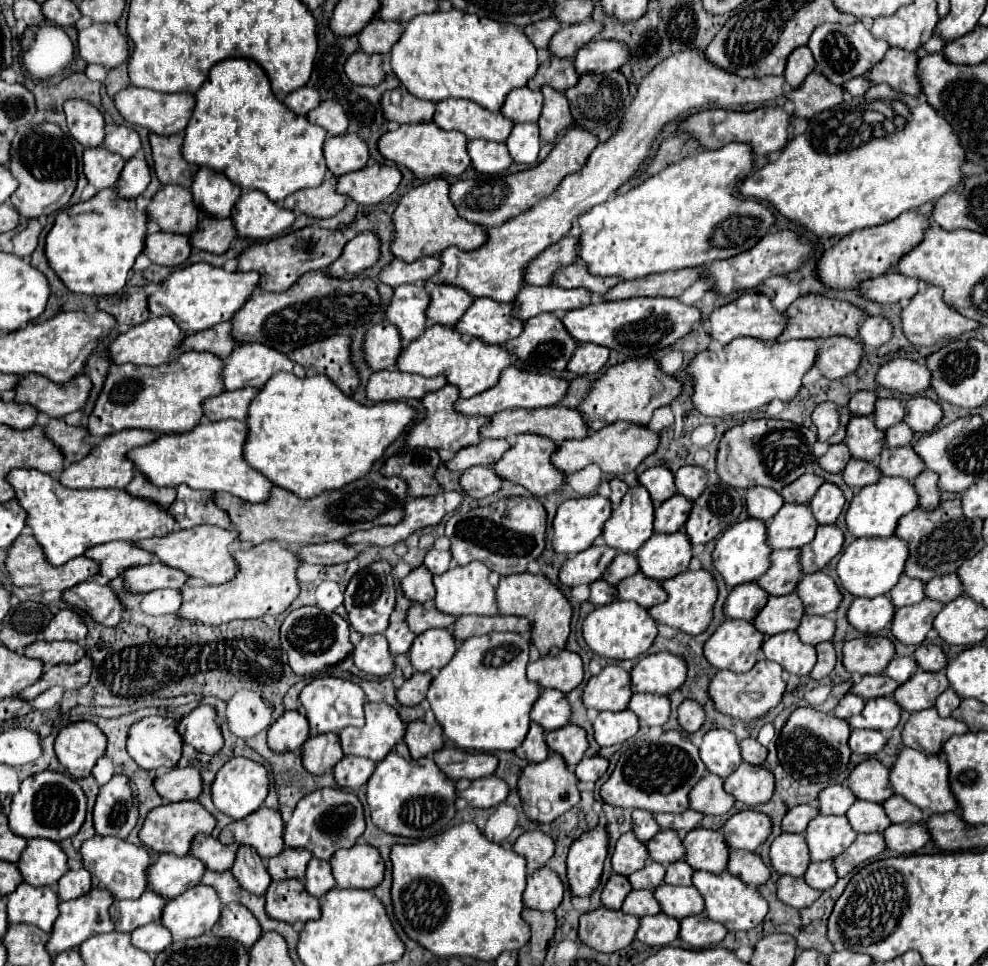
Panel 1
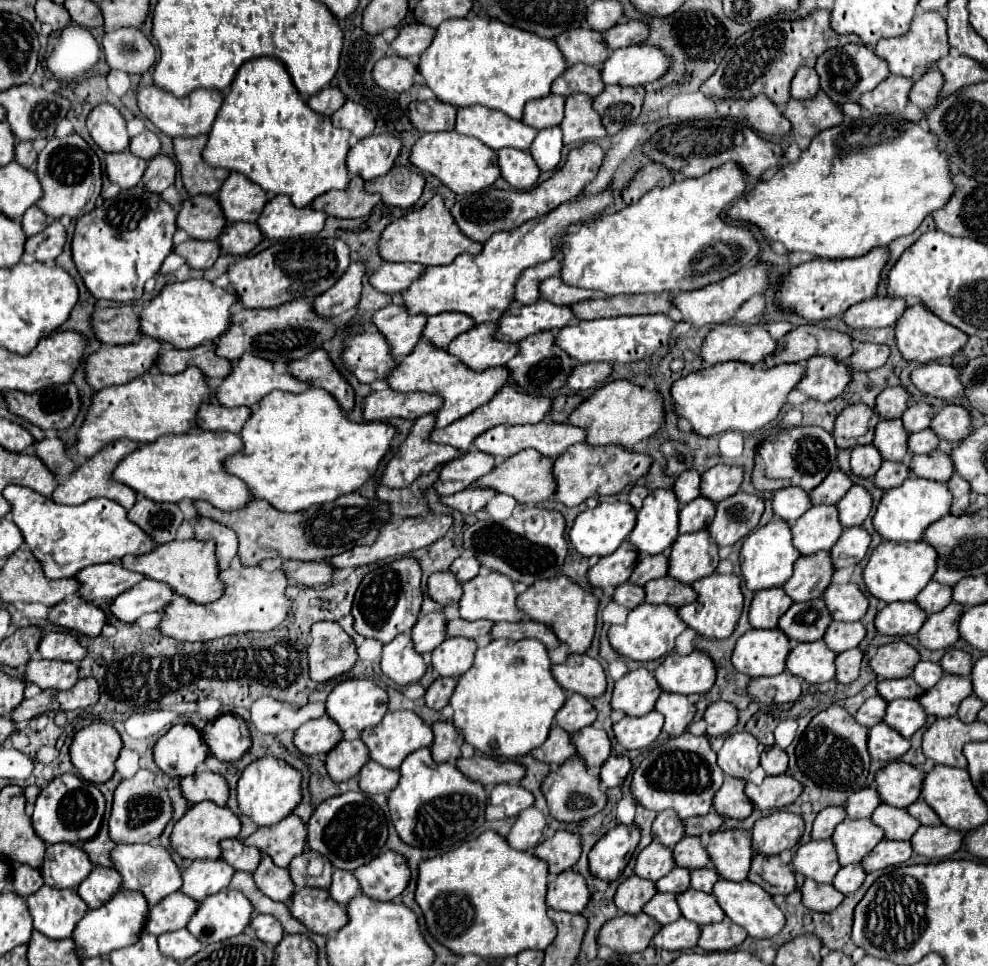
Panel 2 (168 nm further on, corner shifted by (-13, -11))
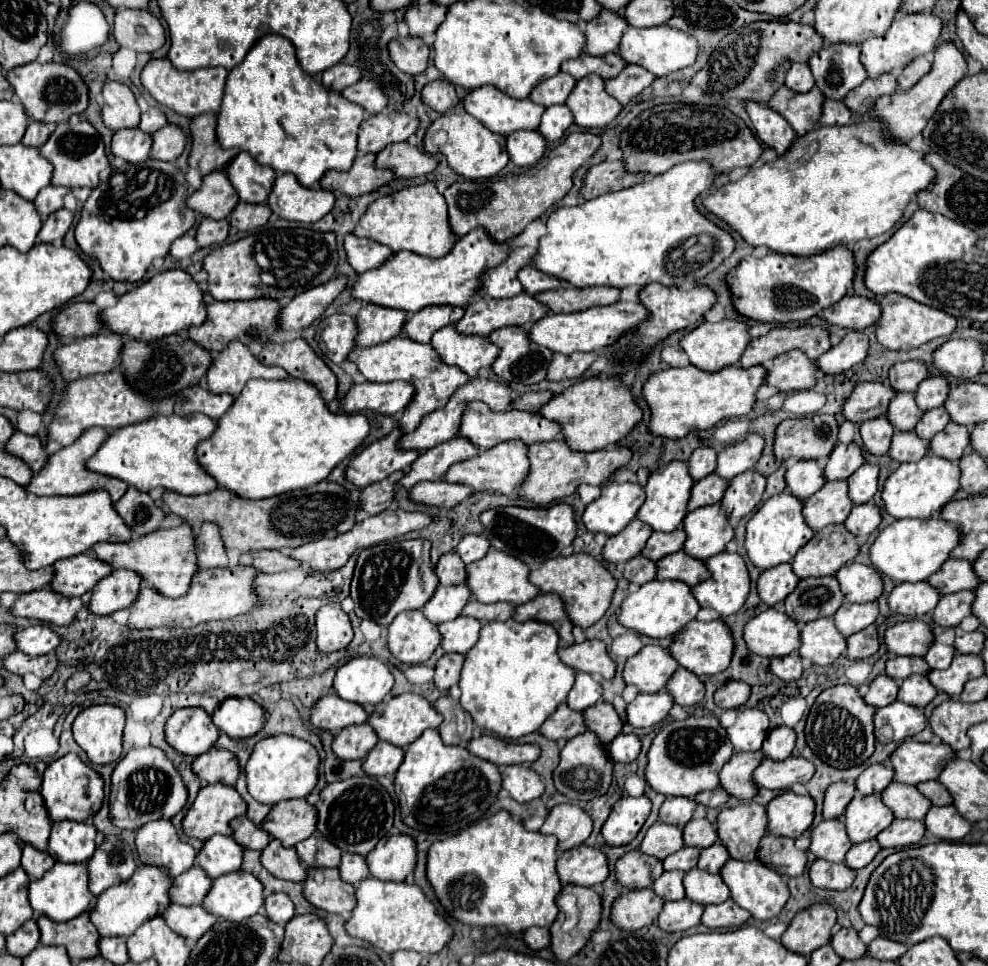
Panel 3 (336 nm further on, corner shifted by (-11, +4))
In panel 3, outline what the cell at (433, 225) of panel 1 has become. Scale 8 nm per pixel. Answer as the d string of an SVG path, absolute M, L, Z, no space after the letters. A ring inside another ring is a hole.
M432 182L410 186L388 196L380 196L368 206L364 216L354 226L352 234L358 238L370 238L374 242L380 242L392 248L394 252L408 250L408 252L428 256L428 258L446 256L446 252L456 242L456 236L450 230L444 196L438 194Z

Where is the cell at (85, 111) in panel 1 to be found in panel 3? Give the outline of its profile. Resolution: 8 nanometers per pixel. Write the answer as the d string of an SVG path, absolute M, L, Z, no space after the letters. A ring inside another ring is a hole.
M106 82L102 94L106 100L106 106L102 108L102 120L110 130L138 128L140 108L130 86L122 82Z

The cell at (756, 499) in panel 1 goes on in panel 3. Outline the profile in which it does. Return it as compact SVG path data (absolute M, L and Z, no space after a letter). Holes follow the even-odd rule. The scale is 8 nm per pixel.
M798 460L786 470L788 490L802 500L818 492L826 482L824 464L818 460Z

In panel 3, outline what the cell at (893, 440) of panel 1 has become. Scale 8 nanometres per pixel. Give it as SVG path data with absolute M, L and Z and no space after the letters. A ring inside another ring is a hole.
M944 406L928 410L922 416L922 420L916 424L916 434L922 436L922 440L930 440L934 434L938 434L940 430L944 430L948 422L950 422L950 414L946 412Z

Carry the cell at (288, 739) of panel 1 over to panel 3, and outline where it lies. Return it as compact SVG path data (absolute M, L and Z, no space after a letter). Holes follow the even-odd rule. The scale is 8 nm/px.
M332 692L314 704L312 726L316 730L330 730L336 734L346 726L366 722L368 716L370 714L366 712L366 708L362 708L356 702L342 700L338 694Z

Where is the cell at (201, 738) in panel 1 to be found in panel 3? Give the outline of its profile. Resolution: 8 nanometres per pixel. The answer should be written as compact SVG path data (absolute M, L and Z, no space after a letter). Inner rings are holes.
M226 698L212 714L214 724L230 738L248 738L264 728L266 710L252 698Z

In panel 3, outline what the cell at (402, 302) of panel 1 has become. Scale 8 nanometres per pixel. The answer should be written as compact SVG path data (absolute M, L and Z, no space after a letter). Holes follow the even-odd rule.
M374 304L362 306L362 310L356 314L356 346L368 348L374 344L382 344L390 338L396 338L402 332L404 320L404 312L394 312L390 308L374 308Z

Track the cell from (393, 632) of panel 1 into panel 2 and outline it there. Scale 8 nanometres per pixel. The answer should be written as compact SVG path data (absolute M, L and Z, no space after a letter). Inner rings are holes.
M428 613L416 621L416 625L410 631L416 653L420 655L430 653L434 651L434 647L438 647L446 639L444 623L446 623L444 613Z

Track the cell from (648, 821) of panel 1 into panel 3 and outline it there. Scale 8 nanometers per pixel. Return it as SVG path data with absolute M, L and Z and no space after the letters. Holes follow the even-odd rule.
M668 798L660 808L660 820L666 824L684 826L692 818L696 806L698 804L692 798Z

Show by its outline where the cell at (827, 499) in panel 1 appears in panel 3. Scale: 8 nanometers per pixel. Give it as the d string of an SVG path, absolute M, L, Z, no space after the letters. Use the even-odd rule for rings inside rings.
M862 464L848 478L850 498L854 500L854 504L866 504L866 502L872 500L872 496L878 490L878 474L880 474L878 466L874 466L874 464Z

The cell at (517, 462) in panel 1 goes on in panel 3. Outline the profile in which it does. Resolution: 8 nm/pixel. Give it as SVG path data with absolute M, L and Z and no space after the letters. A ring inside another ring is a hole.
M508 440L500 442L494 448L482 450L476 458L456 462L448 468L444 480L454 482L454 484L466 484L476 492L494 492L494 494L512 494L522 480L526 480L526 468L530 462L526 462L526 444L520 440Z

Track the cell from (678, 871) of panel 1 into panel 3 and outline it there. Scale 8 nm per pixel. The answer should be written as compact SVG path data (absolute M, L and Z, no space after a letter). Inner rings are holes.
M716 842L716 844L712 844L710 848L704 848L704 850L702 850L698 868L716 874L716 872L720 872L720 868L726 864L726 860L730 860L728 850L724 848L724 844Z

